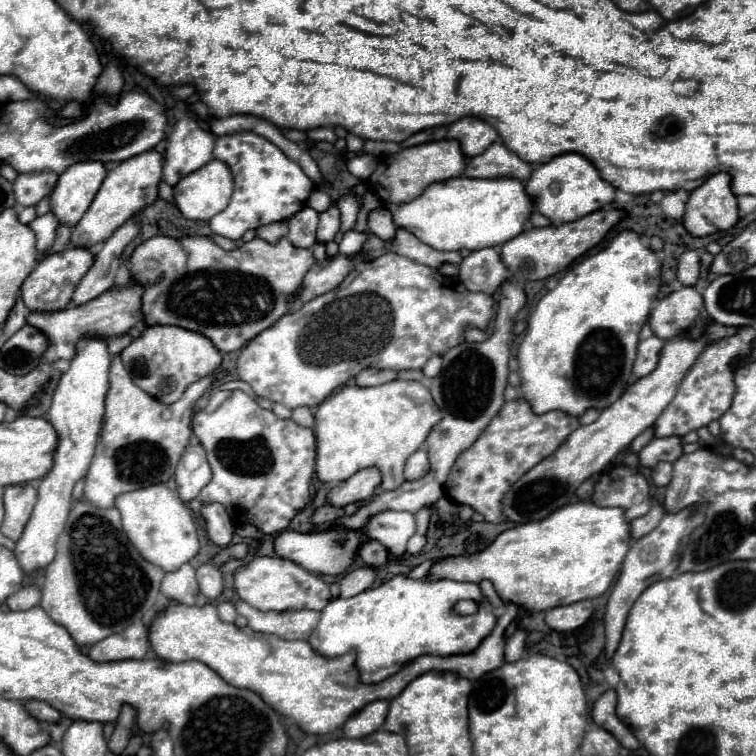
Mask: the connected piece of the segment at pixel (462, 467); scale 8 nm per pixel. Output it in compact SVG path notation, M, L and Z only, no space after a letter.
M525 398L505 402L493 422L477 438L477 442L453 464L445 482L445 494L457 504L473 506L479 514L485 516L487 522L505 522L507 518L501 508L503 496L527 470L551 456L557 446L561 446L567 436L577 430L577 426L581 426L577 420L579 418L561 410L535 414Z

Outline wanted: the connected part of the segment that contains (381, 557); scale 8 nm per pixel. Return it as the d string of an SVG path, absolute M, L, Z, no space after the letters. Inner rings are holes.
M367 540L359 548L359 558L367 566L375 566L375 568L385 566L387 564L387 548L383 544L379 544L377 540Z

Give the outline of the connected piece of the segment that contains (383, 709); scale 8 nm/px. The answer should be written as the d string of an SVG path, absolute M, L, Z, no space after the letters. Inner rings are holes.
M377 700L361 708L357 714L353 714L345 724L343 724L343 734L347 738L365 738L379 730L385 722L385 714L389 710L389 704L385 700Z

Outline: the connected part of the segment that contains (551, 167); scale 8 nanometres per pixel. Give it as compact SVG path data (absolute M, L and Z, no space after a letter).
M561 154L545 164L539 164L525 186L529 194L537 198L537 210L551 218L555 226L583 218L585 214L591 214L615 200L615 188L605 182L597 168L581 154Z

